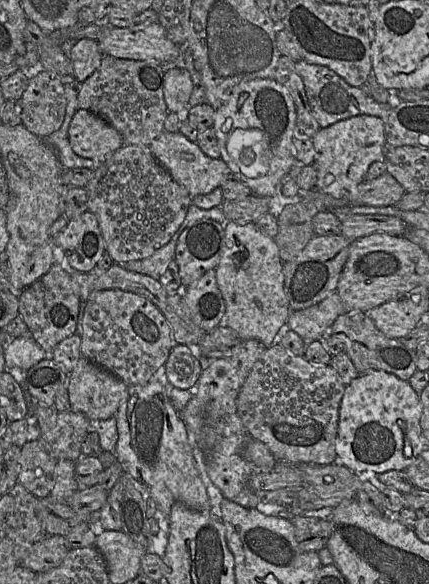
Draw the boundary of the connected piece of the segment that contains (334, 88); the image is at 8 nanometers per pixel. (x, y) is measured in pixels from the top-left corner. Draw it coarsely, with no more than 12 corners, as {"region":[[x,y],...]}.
{"region":[[295,59],[324,125],[360,113],[388,116],[361,87]]}

